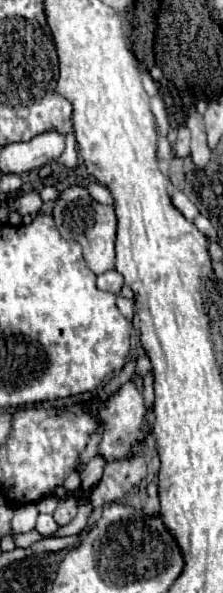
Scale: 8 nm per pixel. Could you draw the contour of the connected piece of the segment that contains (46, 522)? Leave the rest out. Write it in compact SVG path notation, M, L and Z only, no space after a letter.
M41 513L39 515L39 519L37 519L37 527L35 527L43 537L47 537L47 535L53 535L57 529L59 529L59 525L55 523L55 519L51 517L51 515L47 515L47 513Z

